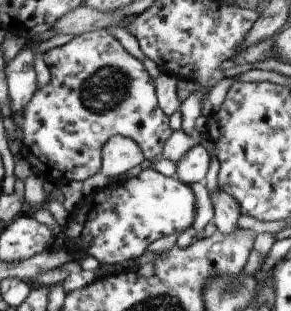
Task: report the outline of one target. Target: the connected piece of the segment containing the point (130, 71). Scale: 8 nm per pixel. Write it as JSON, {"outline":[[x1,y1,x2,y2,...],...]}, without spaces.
{"outline":[[97,29,75,35,66,44,53,47,46,52,44,51,41,54,41,60,46,64,47,70,49,70,50,79,48,80,48,83,40,89,37,86,33,96,29,99,29,102,23,109,24,121,22,122,22,137,20,140,21,150,17,153,17,156,23,157,29,163,32,174,38,175,57,185,71,181,85,180,86,178,93,176,100,169,101,147,107,142,107,139,113,135,132,138,141,149,145,159,152,159,154,156,159,156,165,139,169,138,169,135,172,133,172,130,168,125,171,119,168,116,165,116,163,111,159,108,156,101,154,80,149,77,147,70,143,67,143,63,135,59,132,55,129,55,113,35,108,34,105,29]]}

